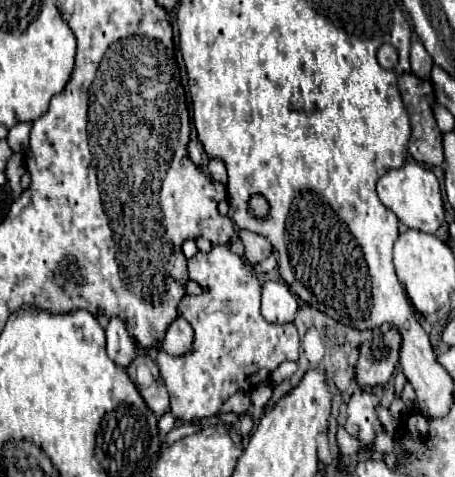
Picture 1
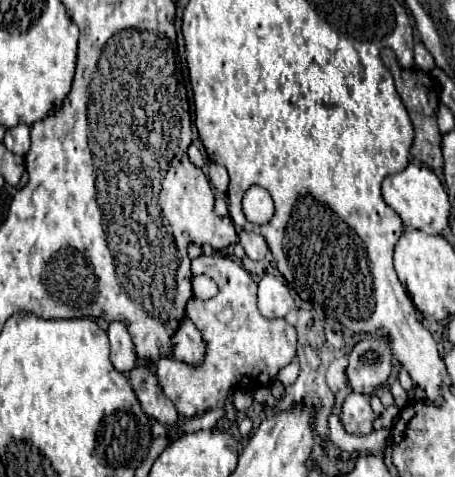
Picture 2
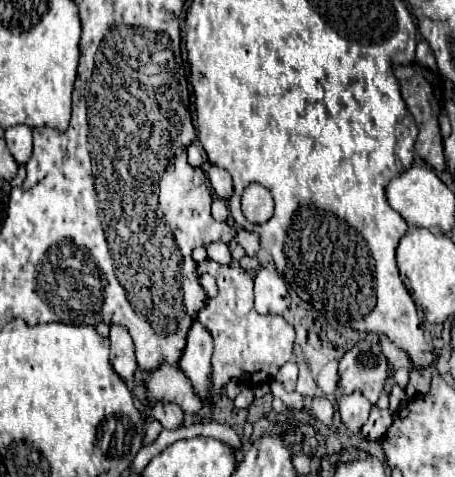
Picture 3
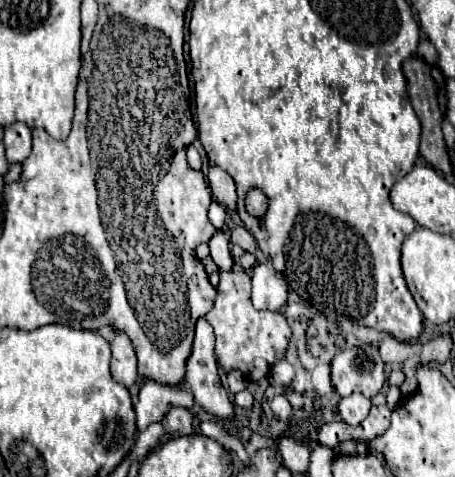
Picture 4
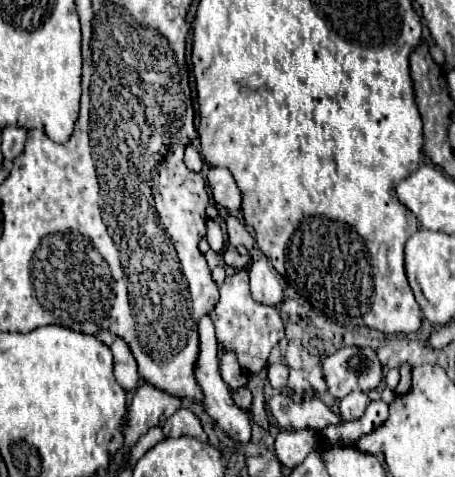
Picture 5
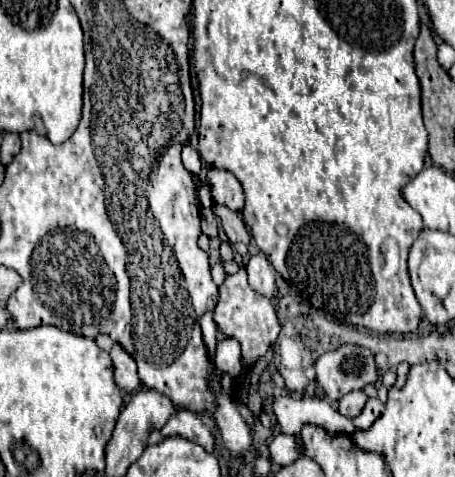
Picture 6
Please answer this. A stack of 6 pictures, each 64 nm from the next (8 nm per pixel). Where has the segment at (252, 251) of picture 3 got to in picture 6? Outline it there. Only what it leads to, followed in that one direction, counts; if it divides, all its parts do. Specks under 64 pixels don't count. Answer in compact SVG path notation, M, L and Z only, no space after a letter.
M214 204L214 216L222 220L222 228L230 240L230 244L236 244L236 242L244 242L248 244L250 240L250 234L244 226L244 220L238 216L238 212L232 212L230 208L226 206L220 206L220 204Z

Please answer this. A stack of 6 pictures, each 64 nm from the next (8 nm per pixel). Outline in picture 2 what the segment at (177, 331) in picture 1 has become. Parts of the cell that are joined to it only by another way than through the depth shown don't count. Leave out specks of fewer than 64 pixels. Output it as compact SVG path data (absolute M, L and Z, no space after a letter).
M184 320L184 324L180 324L180 328L174 336L172 354L174 354L176 360L182 360L192 368L200 368L204 364L206 344L202 340L200 330L194 326L194 322Z

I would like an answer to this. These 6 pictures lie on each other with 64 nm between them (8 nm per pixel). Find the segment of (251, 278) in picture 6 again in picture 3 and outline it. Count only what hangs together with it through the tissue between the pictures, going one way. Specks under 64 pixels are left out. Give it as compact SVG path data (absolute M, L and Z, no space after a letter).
M264 266L258 268L254 278L254 308L260 314L284 314L290 304L290 294L286 288L286 280L276 268Z

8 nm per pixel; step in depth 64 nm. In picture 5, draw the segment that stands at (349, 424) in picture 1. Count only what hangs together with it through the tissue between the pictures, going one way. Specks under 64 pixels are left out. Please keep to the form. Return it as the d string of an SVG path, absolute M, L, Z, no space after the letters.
M350 392L340 400L340 416L344 420L358 420L368 404L370 398L366 396L366 392Z

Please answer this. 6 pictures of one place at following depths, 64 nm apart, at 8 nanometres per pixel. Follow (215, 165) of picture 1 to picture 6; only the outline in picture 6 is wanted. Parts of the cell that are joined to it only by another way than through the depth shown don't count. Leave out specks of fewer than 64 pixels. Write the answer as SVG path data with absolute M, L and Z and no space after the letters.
M208 168L206 184L210 186L214 202L224 204L234 212L242 212L244 194L242 194L242 186L234 174L230 174L226 170L218 170L218 168Z

